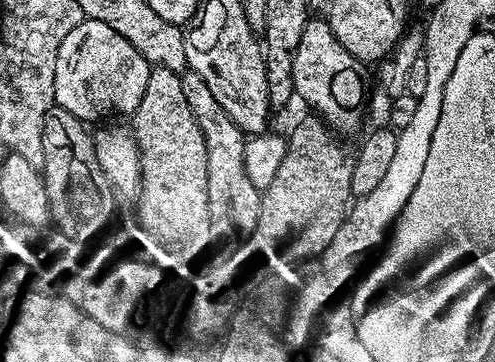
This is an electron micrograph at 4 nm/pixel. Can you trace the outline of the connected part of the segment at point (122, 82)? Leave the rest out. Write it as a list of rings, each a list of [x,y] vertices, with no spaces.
[[[85,19],[61,43],[54,69],[56,106],[68,109],[86,123],[113,113],[134,114],[145,93],[151,66],[141,53],[109,25]]]

